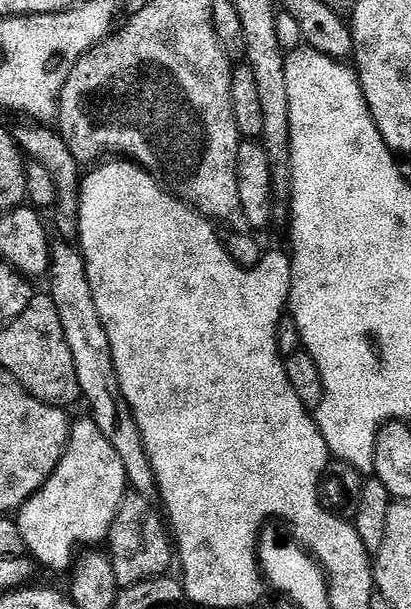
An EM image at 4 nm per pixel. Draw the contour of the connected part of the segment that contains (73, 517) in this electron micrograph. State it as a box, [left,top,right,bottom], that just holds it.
[17,417,128,572]

